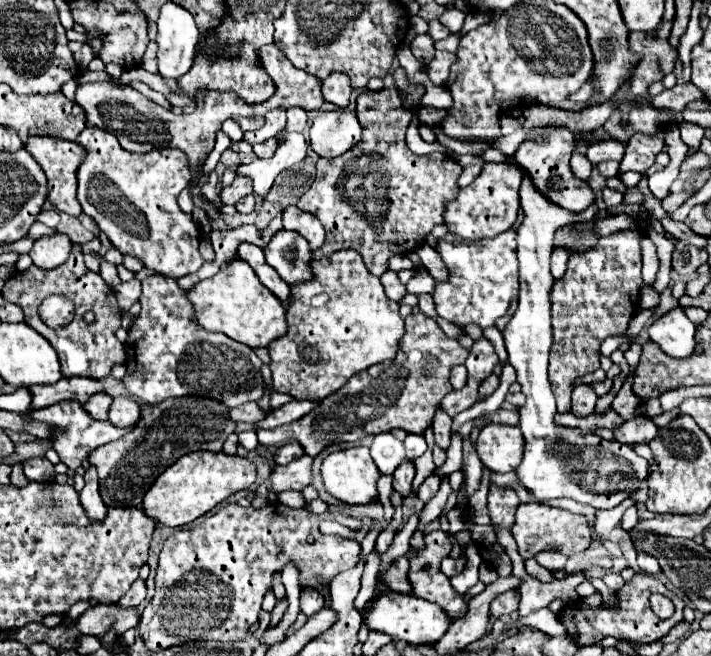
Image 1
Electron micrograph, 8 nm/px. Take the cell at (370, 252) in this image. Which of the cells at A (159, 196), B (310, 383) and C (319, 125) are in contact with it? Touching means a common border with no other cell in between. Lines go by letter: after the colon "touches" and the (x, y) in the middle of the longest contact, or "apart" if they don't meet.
A: apart
B: touches (358, 252)
C: touches (353, 146)

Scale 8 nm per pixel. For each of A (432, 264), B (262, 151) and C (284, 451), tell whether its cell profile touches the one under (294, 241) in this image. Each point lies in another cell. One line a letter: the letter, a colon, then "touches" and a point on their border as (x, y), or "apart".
A: apart
B: apart
C: apart

